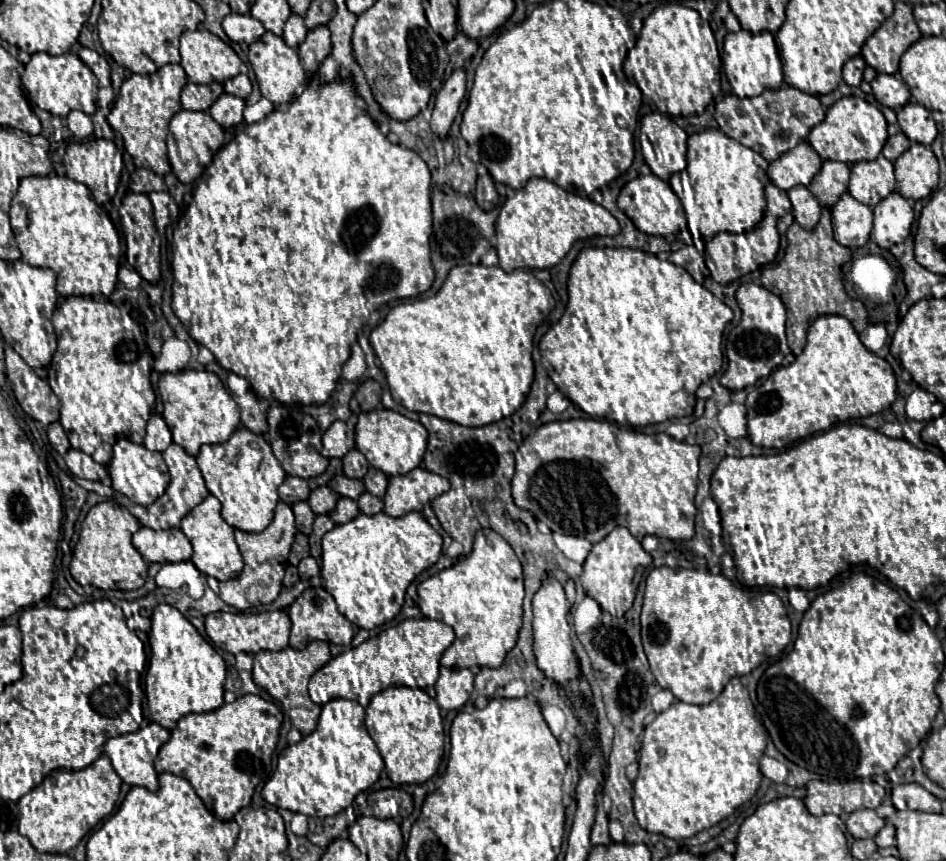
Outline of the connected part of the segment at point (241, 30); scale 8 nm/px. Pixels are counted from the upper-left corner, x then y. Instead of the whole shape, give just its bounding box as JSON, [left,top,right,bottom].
[222,14,266,44]

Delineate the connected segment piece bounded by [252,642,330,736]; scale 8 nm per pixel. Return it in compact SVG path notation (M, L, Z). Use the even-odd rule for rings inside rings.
M310 642L304 650L294 650L294 648L286 648L280 652L268 652L266 650L266 652L258 652L254 656L254 670L252 670L254 684L264 688L272 698L276 698L282 704L282 710L290 716L292 726L302 736L308 736L310 732L314 732L314 728L318 724L320 710L322 710L308 696L308 680L328 660L330 660L328 642Z

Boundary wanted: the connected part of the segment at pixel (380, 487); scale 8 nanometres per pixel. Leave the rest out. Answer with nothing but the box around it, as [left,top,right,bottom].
[364,468,388,498]

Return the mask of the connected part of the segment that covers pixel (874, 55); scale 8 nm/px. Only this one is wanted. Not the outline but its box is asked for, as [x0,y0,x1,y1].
[862,2,920,74]

